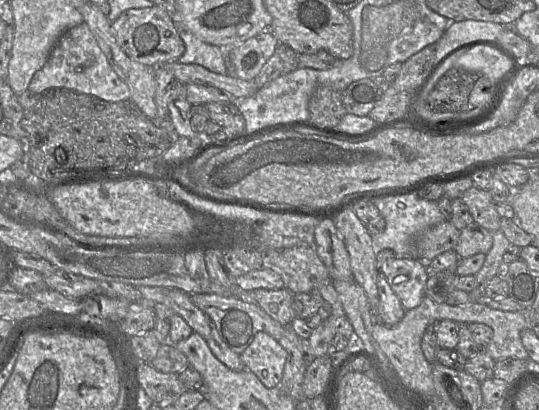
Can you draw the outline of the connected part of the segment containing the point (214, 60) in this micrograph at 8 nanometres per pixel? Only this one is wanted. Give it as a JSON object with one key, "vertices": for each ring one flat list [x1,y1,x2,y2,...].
{"vertices":[[176,24,176,29,185,43,185,52,178,62,198,64,214,73,227,74,226,62,219,46,203,42,182,25]]}

